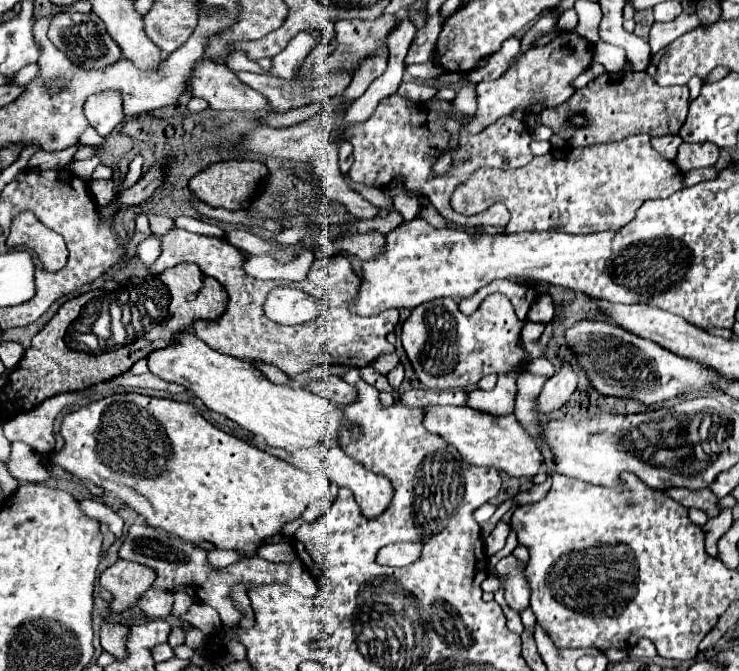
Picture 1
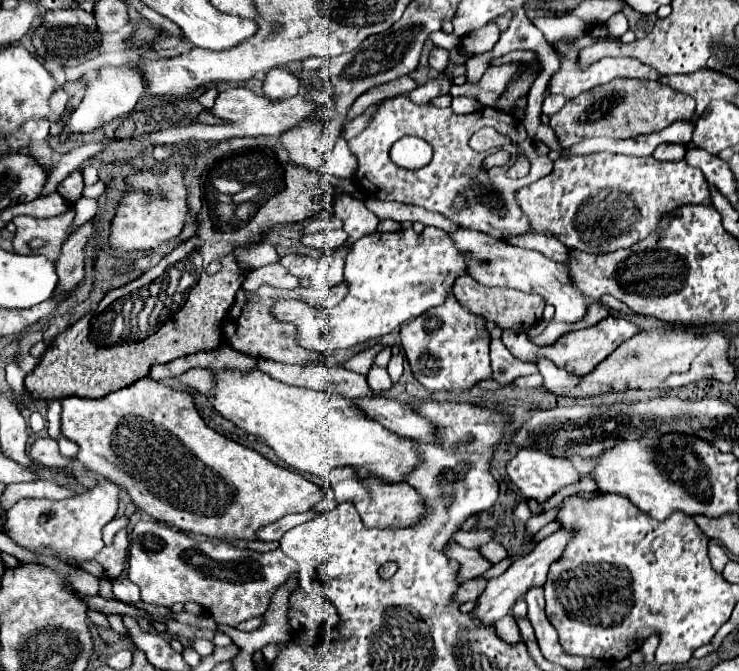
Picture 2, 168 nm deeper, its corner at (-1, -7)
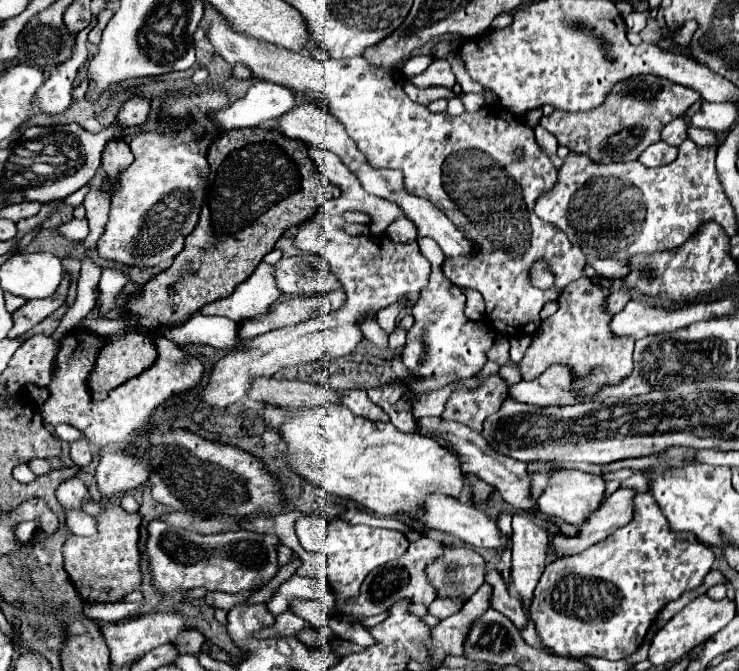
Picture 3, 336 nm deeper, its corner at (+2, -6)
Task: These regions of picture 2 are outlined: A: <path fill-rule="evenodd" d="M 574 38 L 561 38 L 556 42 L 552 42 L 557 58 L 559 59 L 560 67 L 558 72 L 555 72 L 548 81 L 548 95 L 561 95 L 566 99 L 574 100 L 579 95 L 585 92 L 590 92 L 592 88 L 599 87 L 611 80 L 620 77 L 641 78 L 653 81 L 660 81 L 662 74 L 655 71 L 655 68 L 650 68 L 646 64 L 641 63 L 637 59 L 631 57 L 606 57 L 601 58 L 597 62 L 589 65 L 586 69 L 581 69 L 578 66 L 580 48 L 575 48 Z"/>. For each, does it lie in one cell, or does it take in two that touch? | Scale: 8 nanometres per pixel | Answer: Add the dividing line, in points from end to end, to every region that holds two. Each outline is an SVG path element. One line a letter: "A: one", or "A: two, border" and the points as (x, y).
A: one

